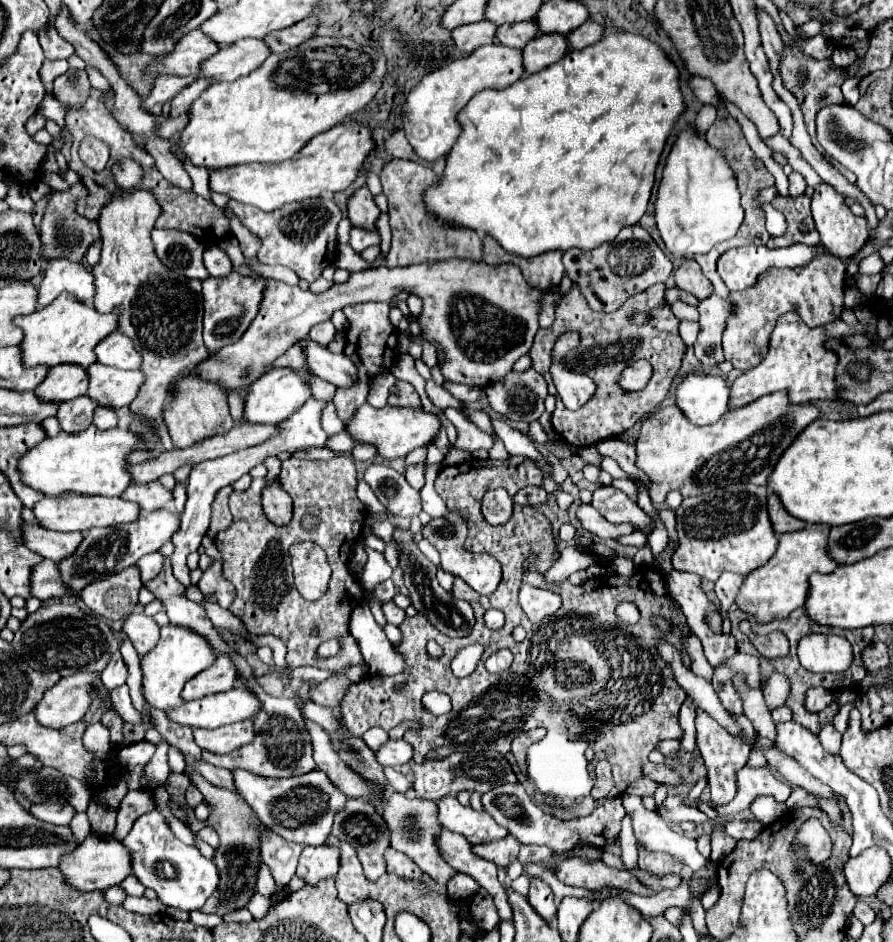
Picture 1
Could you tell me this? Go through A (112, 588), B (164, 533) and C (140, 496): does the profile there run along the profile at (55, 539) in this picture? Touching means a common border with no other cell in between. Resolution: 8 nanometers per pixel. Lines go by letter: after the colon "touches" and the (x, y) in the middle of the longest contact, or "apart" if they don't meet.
A: apart
B: touches (74, 550)
C: apart

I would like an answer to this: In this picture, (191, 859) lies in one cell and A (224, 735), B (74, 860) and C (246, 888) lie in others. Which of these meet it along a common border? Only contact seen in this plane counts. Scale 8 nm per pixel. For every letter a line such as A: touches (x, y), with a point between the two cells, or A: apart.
A: apart
B: touches (130, 856)
C: touches (215, 889)

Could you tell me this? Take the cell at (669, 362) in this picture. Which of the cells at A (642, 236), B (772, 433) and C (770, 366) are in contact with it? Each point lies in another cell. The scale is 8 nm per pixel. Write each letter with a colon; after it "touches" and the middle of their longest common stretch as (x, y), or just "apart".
A: touches (615, 309)
B: touches (651, 413)
C: apart

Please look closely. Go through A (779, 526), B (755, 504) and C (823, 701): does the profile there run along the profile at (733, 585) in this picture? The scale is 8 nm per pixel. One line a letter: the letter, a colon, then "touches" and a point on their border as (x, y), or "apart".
A: apart
B: touches (731, 572)
C: apart

